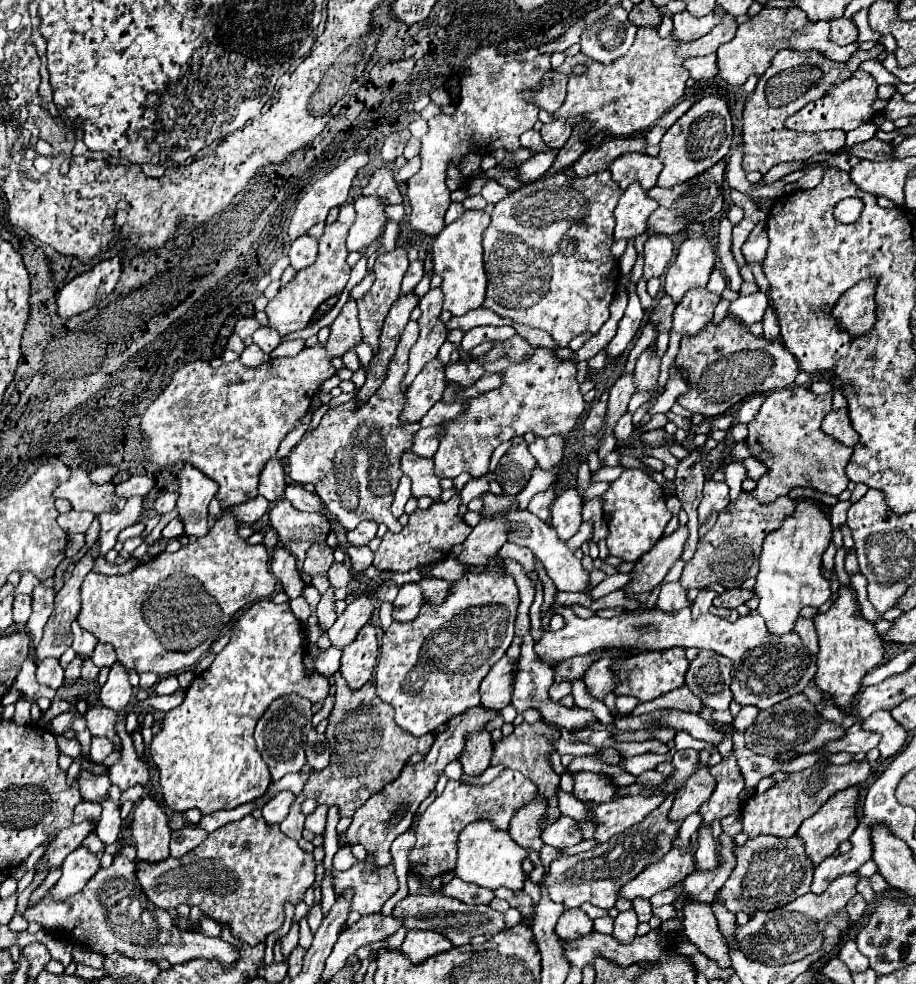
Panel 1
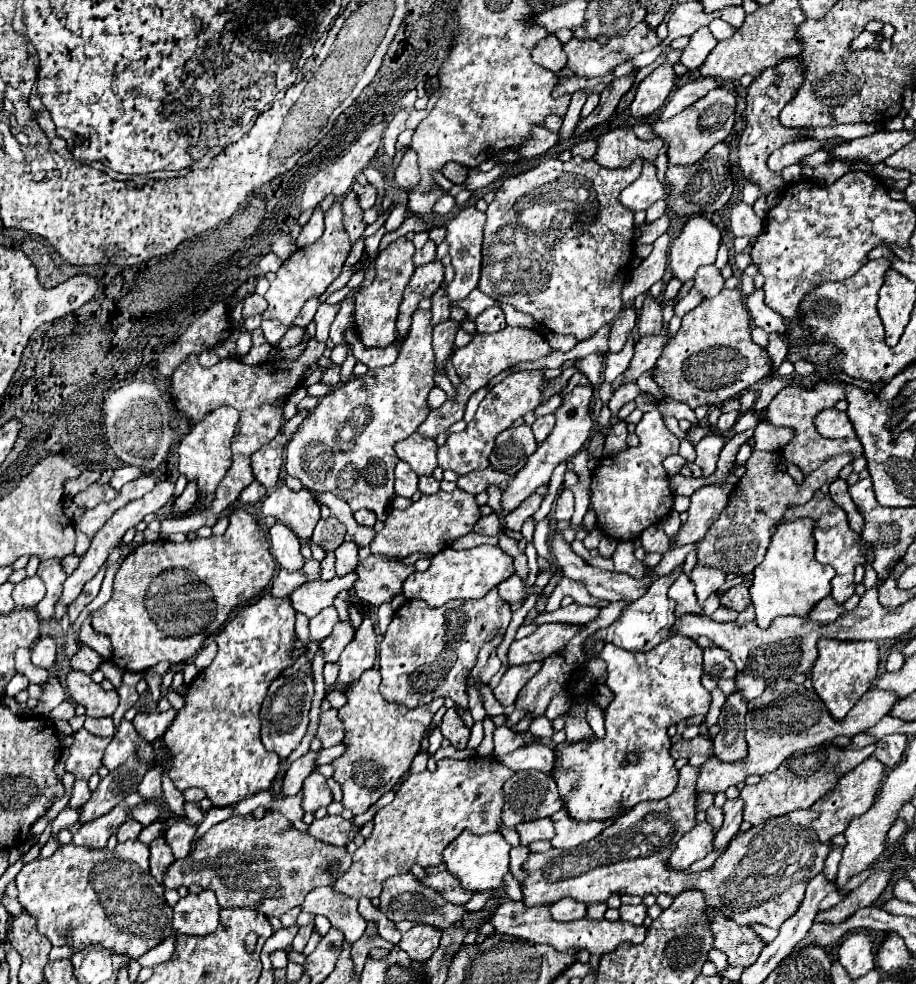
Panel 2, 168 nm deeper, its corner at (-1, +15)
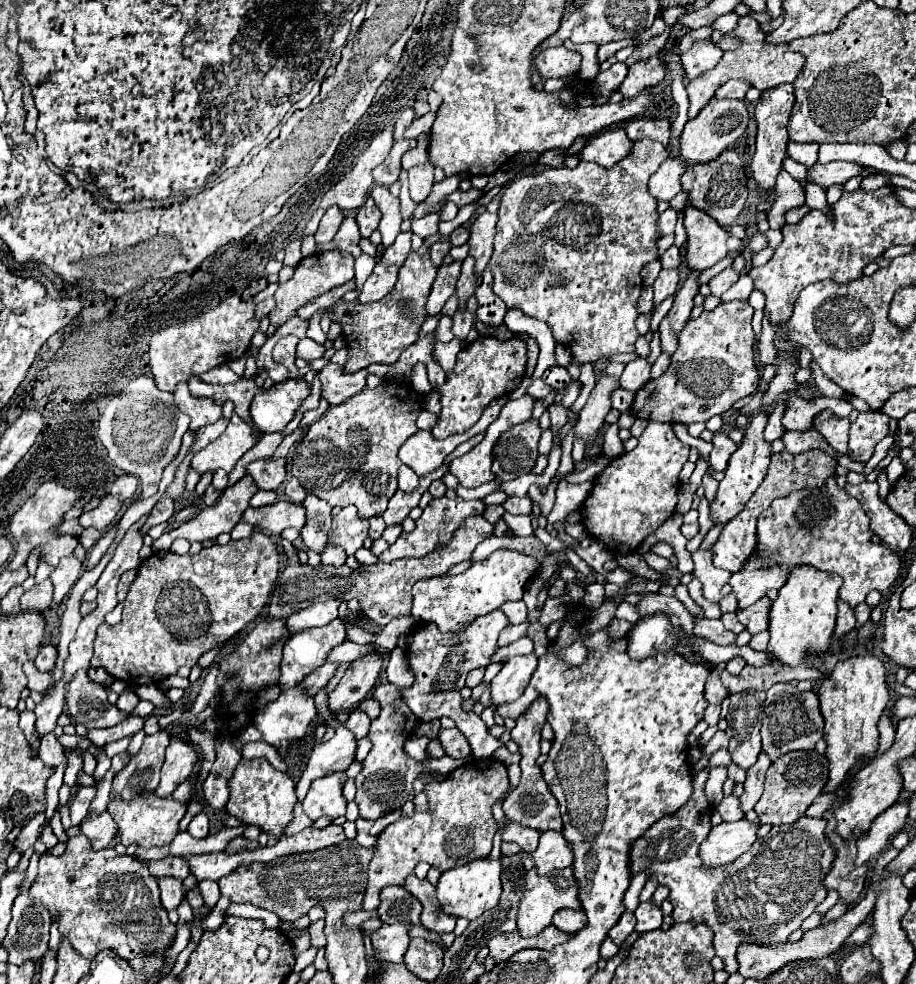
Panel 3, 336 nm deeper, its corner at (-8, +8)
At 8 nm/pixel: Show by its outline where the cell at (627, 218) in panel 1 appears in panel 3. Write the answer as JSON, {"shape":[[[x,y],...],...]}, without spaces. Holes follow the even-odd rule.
{"shape":[[[683,159],[663,161],[661,167],[649,179],[649,193],[657,201],[671,201],[681,191],[679,177],[685,171],[685,167],[687,163],[683,163]]]}

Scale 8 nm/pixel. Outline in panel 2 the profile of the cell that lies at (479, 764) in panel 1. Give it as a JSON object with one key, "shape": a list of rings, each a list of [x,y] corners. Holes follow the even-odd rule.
{"shape":[[[452,708],[452,710],[446,710],[444,714],[444,720],[442,720],[442,736],[446,740],[450,740],[450,744],[458,750],[464,750],[466,748],[466,742],[470,738],[470,730],[464,726],[464,722],[460,720],[458,712]]]}

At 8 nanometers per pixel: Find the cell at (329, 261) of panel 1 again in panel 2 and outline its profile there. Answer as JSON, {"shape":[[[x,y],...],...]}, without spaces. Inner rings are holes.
{"shape":[[[334,202],[330,206],[330,210],[326,212],[326,230],[320,236],[320,240],[316,240],[310,246],[298,248],[276,272],[276,278],[272,280],[268,292],[266,292],[266,300],[268,300],[268,310],[262,314],[268,320],[280,320],[282,324],[290,326],[292,320],[296,318],[296,314],[300,312],[300,308],[304,306],[304,302],[308,298],[314,296],[322,296],[326,292],[326,288],[340,276],[342,266],[350,254],[350,240],[348,234],[342,228],[342,216],[340,216],[340,202]]]}

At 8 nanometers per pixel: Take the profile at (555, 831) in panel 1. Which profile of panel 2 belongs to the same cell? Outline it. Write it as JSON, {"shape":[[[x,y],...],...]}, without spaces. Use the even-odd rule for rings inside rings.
{"shape":[[[530,820],[530,822],[522,822],[516,826],[516,832],[520,836],[520,844],[528,846],[536,840],[550,840],[552,838],[552,820]]]}

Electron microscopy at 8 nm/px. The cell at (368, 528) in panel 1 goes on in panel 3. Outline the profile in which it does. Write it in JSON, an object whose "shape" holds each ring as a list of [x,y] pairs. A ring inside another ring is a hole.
{"shape":[[[371,517],[369,519],[369,537],[371,539],[379,539],[385,531],[385,521],[383,517]]]}

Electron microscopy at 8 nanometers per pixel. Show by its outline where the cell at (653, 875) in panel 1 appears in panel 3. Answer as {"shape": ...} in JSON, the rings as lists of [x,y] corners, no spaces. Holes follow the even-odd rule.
{"shape":[[[745,817],[735,823],[721,823],[711,827],[707,839],[699,847],[699,859],[707,867],[719,867],[735,861],[739,855],[751,849],[755,843],[757,825],[751,825]]]}

